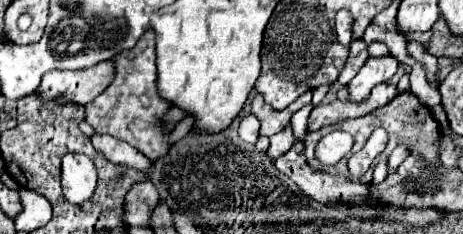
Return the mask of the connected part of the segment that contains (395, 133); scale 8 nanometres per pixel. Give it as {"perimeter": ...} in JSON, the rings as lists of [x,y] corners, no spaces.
{"perimeter":[[[408,92],[408,94],[398,94],[398,96],[396,96],[392,102],[388,102],[384,108],[378,108],[378,110],[366,114],[366,116],[360,116],[360,118],[354,118],[354,120],[340,120],[340,122],[336,122],[336,124],[332,124],[332,126],[326,126],[326,128],[320,128],[318,132],[308,134],[308,136],[304,138],[304,146],[306,146],[304,154],[306,154],[306,158],[308,158],[308,164],[312,164],[314,168],[320,168],[320,162],[318,162],[314,150],[316,150],[316,144],[320,142],[322,136],[326,136],[326,134],[330,134],[330,132],[334,132],[334,130],[346,130],[346,132],[352,134],[354,140],[356,140],[352,152],[358,152],[358,150],[366,144],[366,140],[368,140],[368,136],[372,134],[372,130],[378,128],[378,126],[384,126],[386,132],[388,132],[388,148],[376,158],[374,164],[378,164],[380,160],[386,160],[388,154],[394,150],[394,146],[396,146],[398,142],[406,142],[410,150],[420,150],[428,162],[436,164],[436,148],[438,148],[440,128],[438,128],[436,120],[432,118],[430,110],[428,110],[414,94],[410,94],[410,92]]]}

